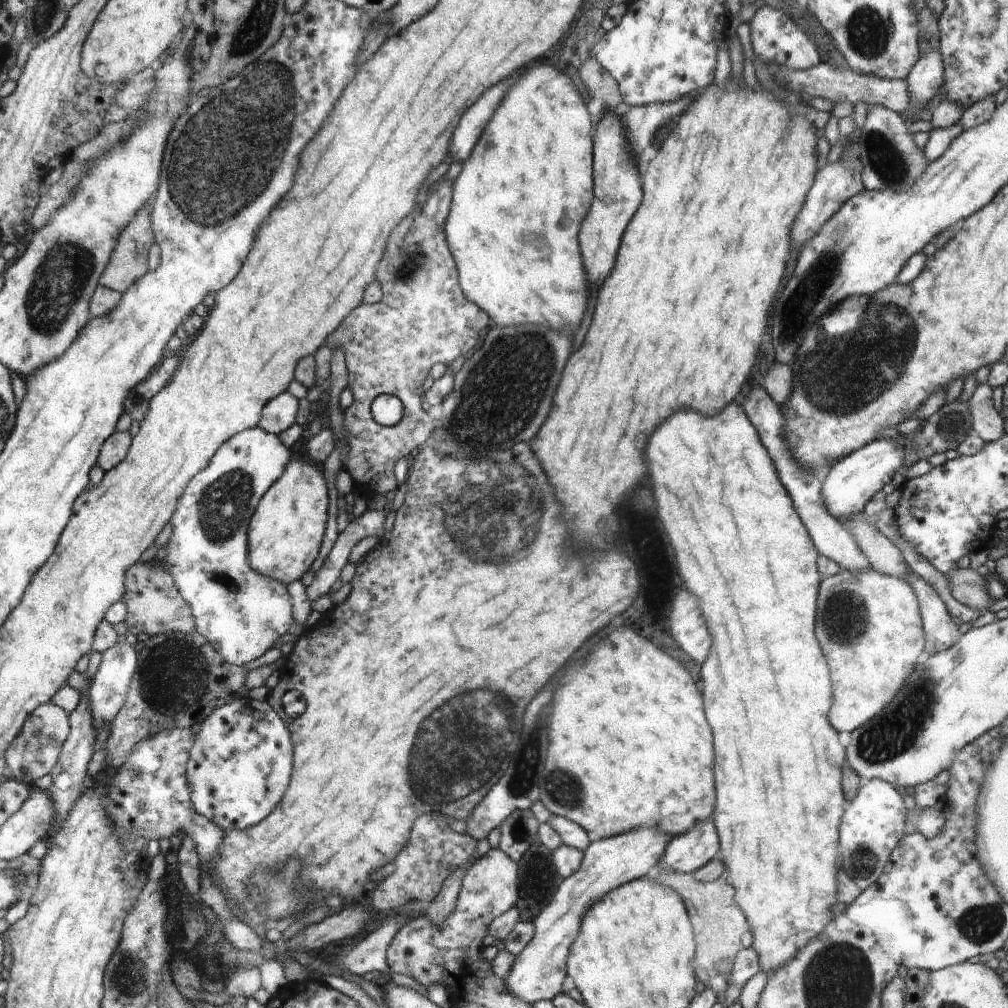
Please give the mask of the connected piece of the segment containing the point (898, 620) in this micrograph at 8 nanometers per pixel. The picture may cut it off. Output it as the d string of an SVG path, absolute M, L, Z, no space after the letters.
M874 569L868 570L868 572L839 570L835 575L825 576L822 579L821 594L818 595L818 640L822 640L822 648L826 648L826 660L830 660L830 680L834 680L834 708L830 708L830 724L834 724L834 728L842 730L846 736L856 731L862 724L876 719L882 711L886 710L886 706L894 700L894 696L898 696L898 692L906 684L910 672L914 672L914 666L918 664L918 659L925 655L925 634L918 598L916 598L910 583L904 579L880 574Z

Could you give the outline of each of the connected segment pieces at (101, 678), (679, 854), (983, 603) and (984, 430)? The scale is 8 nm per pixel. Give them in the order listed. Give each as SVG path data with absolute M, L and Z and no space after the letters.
M127 641L126 644L117 644L104 653L102 666L92 679L90 691L97 734L112 731L111 723L124 710L130 694L130 686L134 682L134 674L138 668L138 656L139 652L136 652Z
M704 820L686 834L675 836L668 842L661 860L662 868L670 872L696 872L709 860L719 857L719 833L713 820Z
M958 568L954 572L947 574L948 582L950 582L950 590L952 596L966 606L980 610L983 615L990 608L988 606L988 588L986 588L986 580L980 578L980 574L976 574L976 570L969 568Z
M988 382L980 383L968 401L972 430L985 442L994 442L1006 434L1004 420L992 403L992 394L992 386Z

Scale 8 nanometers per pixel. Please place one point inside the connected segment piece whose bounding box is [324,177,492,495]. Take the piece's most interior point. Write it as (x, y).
(423, 319)

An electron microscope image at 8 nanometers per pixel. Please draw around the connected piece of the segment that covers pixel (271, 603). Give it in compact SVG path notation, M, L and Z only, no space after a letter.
M260 427L250 428L248 430L239 432L234 435L233 439L230 439L217 455L213 458L213 462L209 464L200 474L197 474L190 482L188 490L186 490L185 495L181 498L181 503L178 504L178 510L172 519L171 524L173 525L173 535L170 538L167 549L167 556L163 563L172 572L180 588L180 592L185 596L188 604L192 606L193 614L197 620L197 631L206 636L210 640L210 644L226 658L226 660L234 664L246 664L260 658L265 652L273 650L273 645L276 642L280 642L280 638L288 632L290 626L294 621L293 617L293 601L292 597L289 595L289 587L278 580L272 580L272 578L266 578L262 576L260 572L254 572L253 568L250 568L250 562L248 562L248 537L247 530L248 524L260 499L266 494L266 490L272 487L278 479L281 478L282 474L286 470L286 464L289 463L290 452L284 444L282 444L280 438L276 434L269 432L264 432Z

